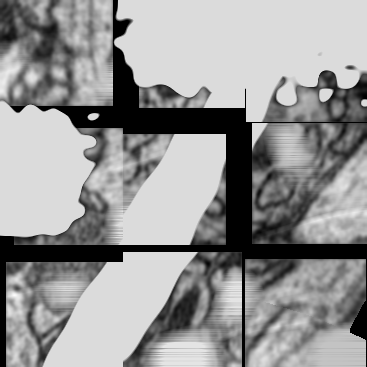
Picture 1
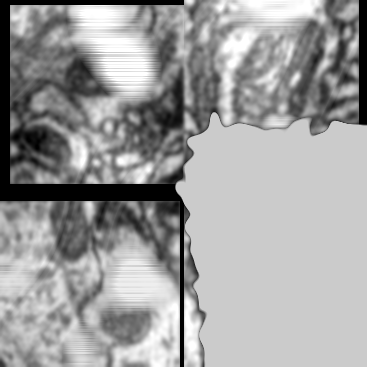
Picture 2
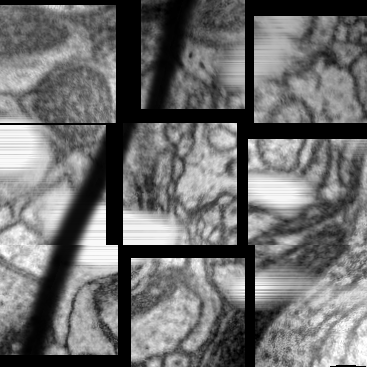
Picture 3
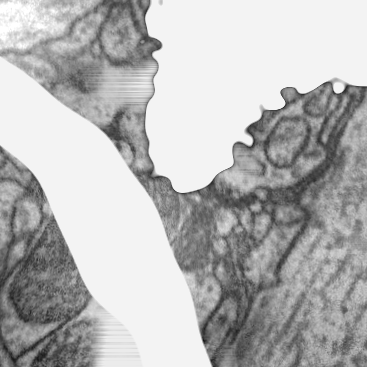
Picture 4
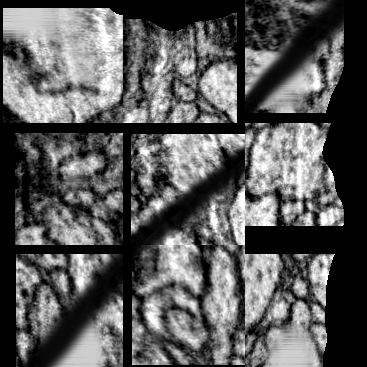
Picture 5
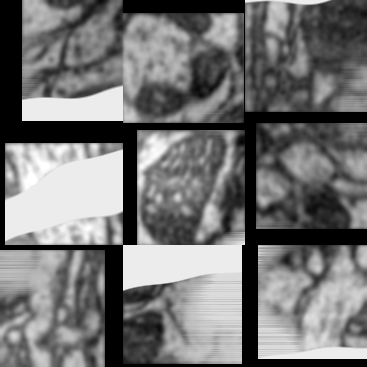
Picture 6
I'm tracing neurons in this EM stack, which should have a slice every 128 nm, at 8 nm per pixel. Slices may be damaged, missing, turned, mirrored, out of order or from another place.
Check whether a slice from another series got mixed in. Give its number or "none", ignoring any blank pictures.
5

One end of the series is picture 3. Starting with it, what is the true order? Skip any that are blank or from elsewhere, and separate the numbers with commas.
3, 4, 1, 6, 2

